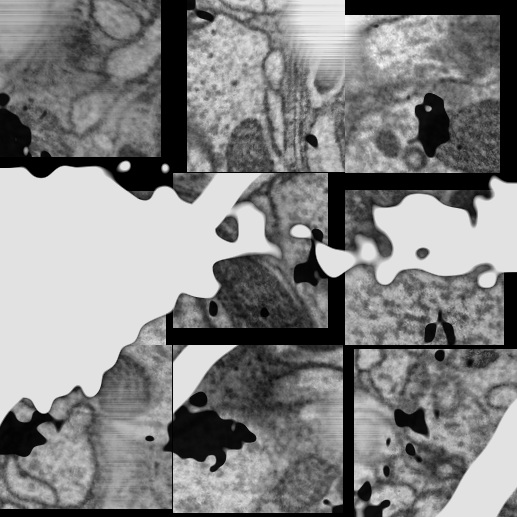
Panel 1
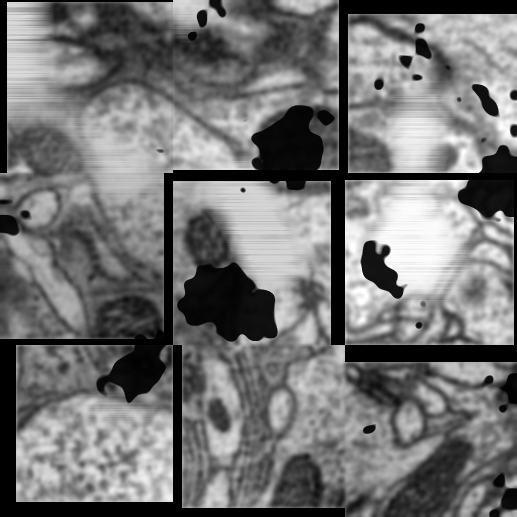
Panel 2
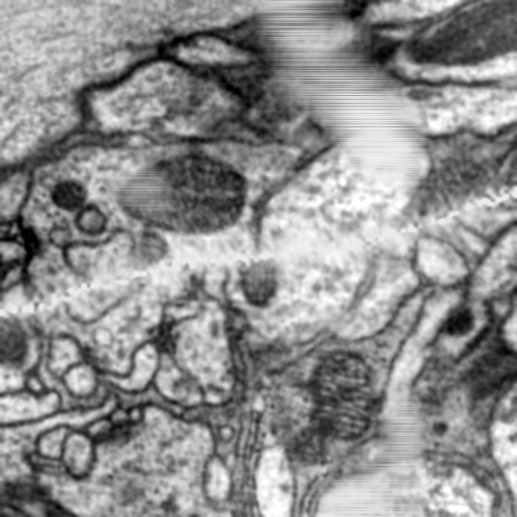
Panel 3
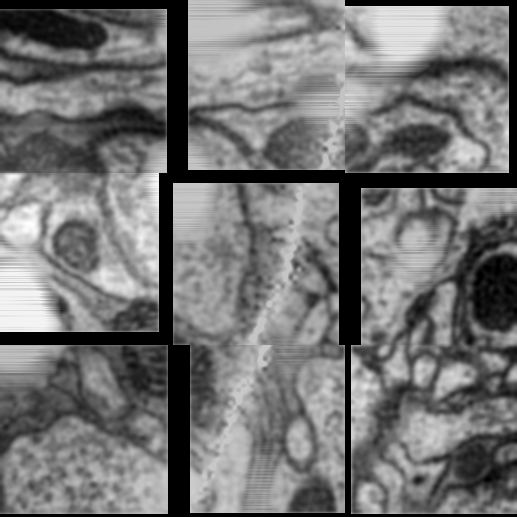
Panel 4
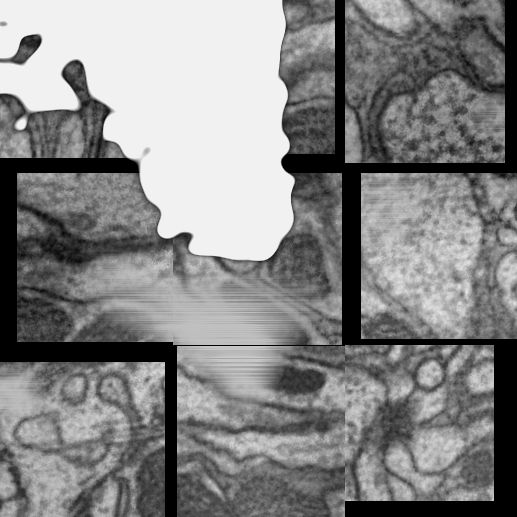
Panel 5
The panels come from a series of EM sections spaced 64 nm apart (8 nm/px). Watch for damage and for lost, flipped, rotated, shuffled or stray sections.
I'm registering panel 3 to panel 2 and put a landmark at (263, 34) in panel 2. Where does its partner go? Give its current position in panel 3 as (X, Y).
(234, 83)

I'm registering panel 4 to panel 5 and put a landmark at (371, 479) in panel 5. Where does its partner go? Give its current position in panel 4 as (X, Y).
(367, 471)

